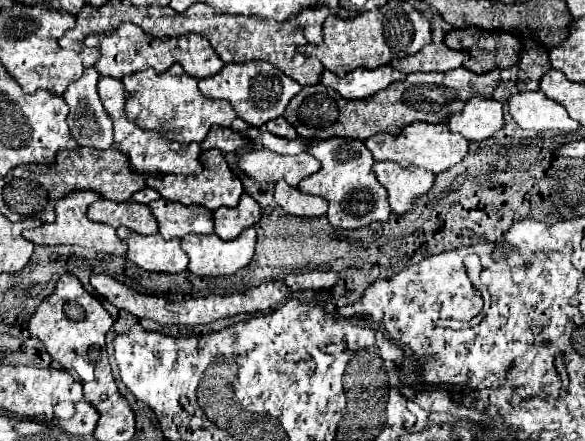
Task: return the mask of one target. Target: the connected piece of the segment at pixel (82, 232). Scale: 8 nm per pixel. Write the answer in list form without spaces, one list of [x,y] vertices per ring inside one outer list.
[[[75,191],[75,193],[69,193],[65,199],[57,201],[55,205],[55,213],[57,213],[57,219],[53,223],[47,223],[47,225],[41,225],[39,229],[27,229],[23,233],[23,237],[35,245],[81,245],[81,247],[87,247],[87,249],[95,249],[95,251],[101,251],[101,253],[107,253],[107,255],[115,255],[115,257],[125,257],[125,241],[121,241],[117,235],[115,235],[115,229],[109,227],[109,225],[101,225],[101,223],[93,223],[87,219],[87,207],[97,201],[99,195],[93,193],[93,191]]]

